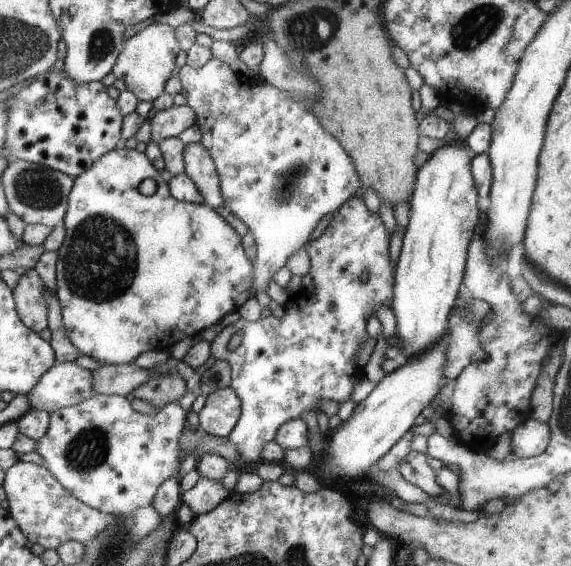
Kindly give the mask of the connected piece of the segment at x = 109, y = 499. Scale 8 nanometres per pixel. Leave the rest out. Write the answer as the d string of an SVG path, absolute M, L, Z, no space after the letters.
M93 395L91 398L84 400L83 402L79 402L77 406L67 406L67 408L59 408L59 410L54 410L49 413L49 423L47 424L47 430L45 434L41 436L40 439L36 441L36 452L41 456L41 460L45 463L45 468L51 472L52 477L61 484L69 494L72 494L79 502L83 504L97 509L99 512L107 513L113 516L119 516L120 521L125 520L123 524L125 524L125 528L127 528L127 534L129 534L129 540L135 544L135 542L139 542L139 540L143 540L149 532L153 532L155 528L157 528L157 524L159 524L159 520L161 520L161 516L158 515L157 511L152 507L152 499L153 494L155 494L155 490L161 485L163 481L171 476L176 476L179 471L180 466L180 455L177 452L177 440L179 440L179 434L181 434L181 430L185 428L186 420L185 413L186 411L179 406L178 402L169 402L169 404L165 404L163 408L158 409L157 412L153 414L144 414L135 412L131 405L129 405L129 400L125 399L124 396L121 395Z

